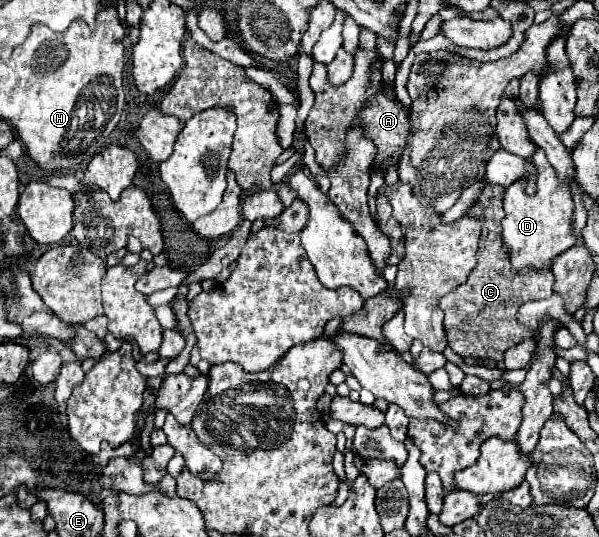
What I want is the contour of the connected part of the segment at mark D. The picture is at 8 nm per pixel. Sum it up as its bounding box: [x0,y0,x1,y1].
[501,146,575,270]

